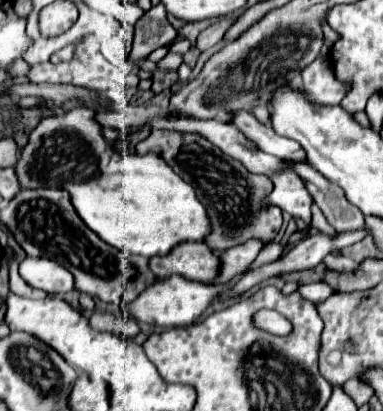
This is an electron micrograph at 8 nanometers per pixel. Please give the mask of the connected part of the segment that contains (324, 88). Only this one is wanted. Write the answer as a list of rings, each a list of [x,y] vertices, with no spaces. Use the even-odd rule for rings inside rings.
[[[316,58],[306,72],[302,72],[304,78],[304,92],[310,102],[318,104],[340,104],[340,98],[346,94],[346,86],[334,78],[332,64],[324,62],[322,58]]]

